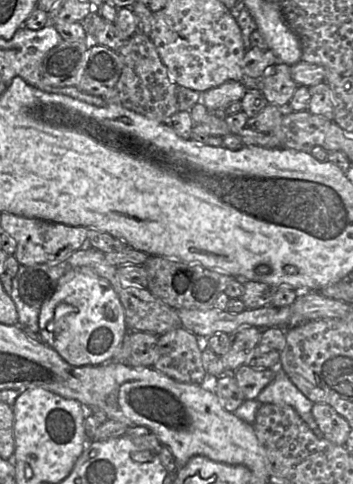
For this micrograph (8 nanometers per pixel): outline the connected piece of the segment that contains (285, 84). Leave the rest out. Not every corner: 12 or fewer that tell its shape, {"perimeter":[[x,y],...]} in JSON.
{"perimeter":[[280,63],[265,72],[261,92],[268,104],[289,104],[298,86]]}

